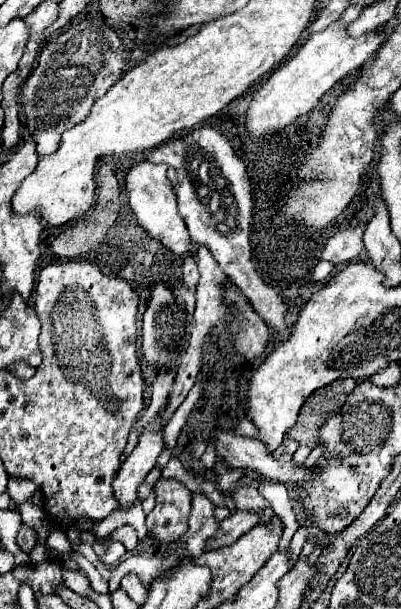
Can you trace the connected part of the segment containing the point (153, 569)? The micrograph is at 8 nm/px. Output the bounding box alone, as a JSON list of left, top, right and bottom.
[108,553,178,593]

